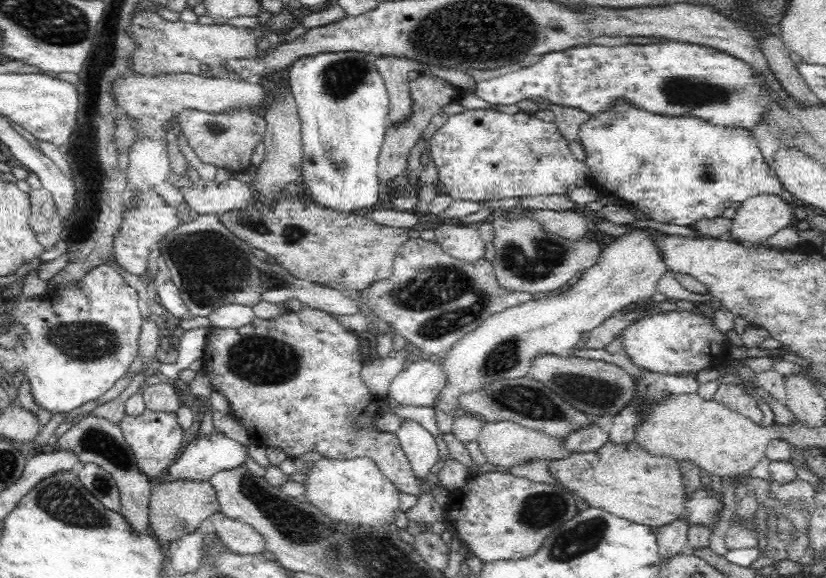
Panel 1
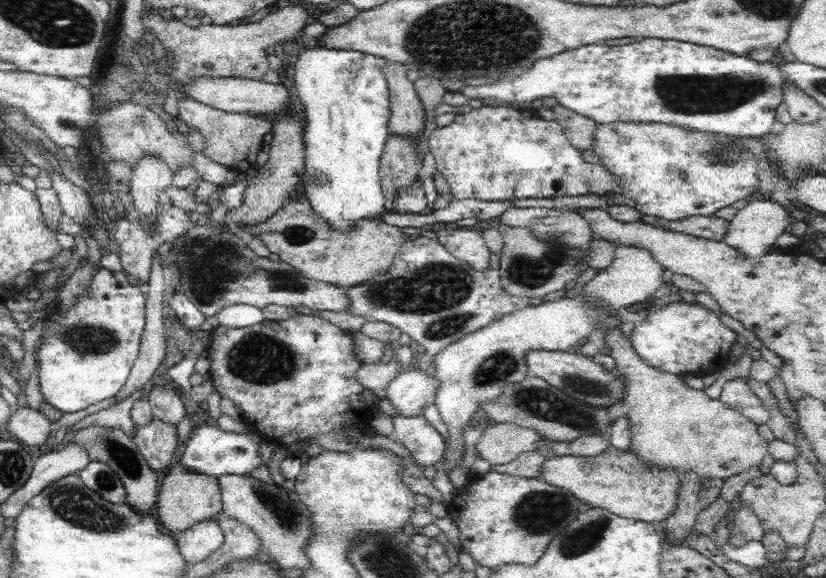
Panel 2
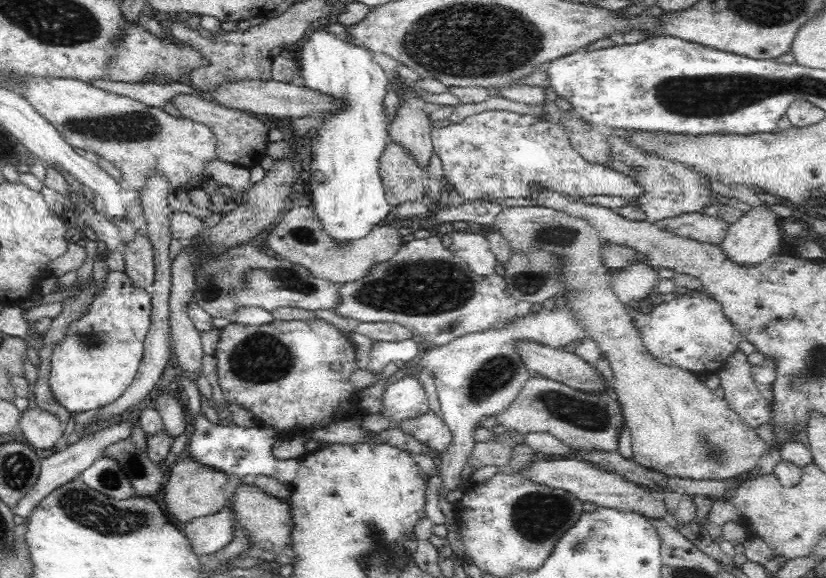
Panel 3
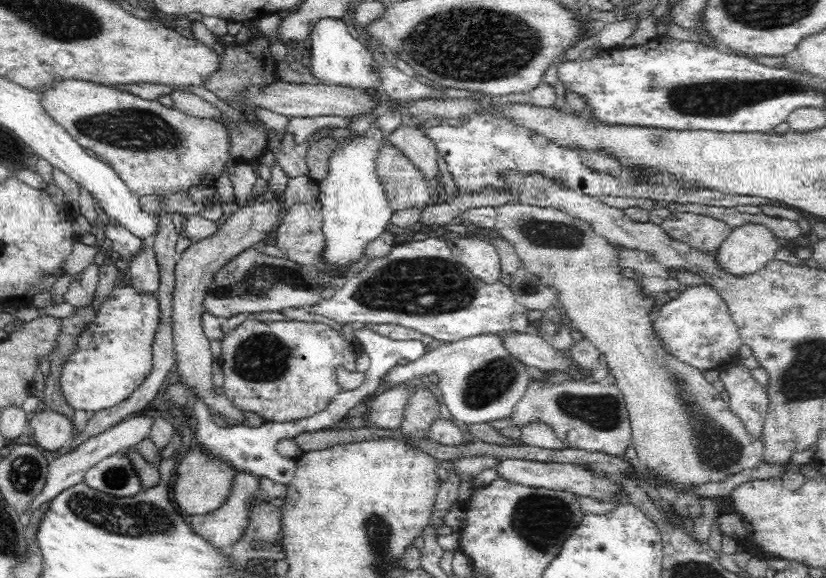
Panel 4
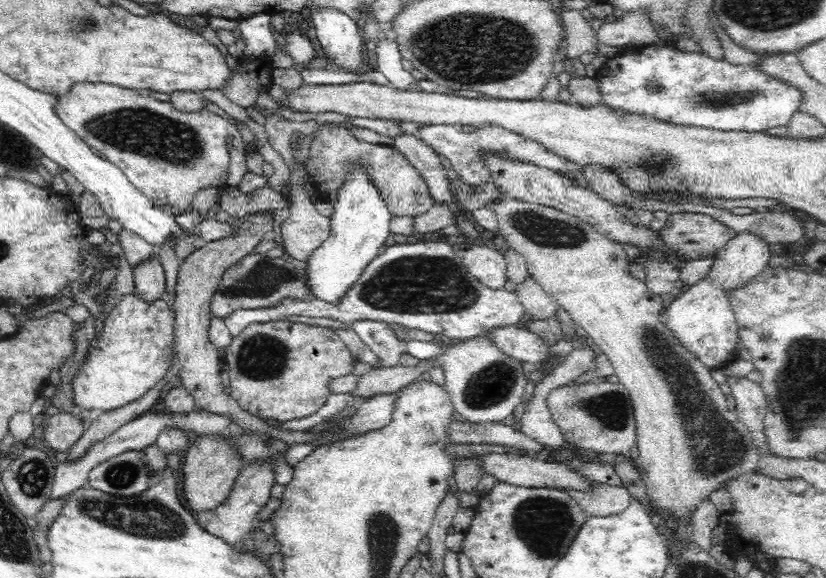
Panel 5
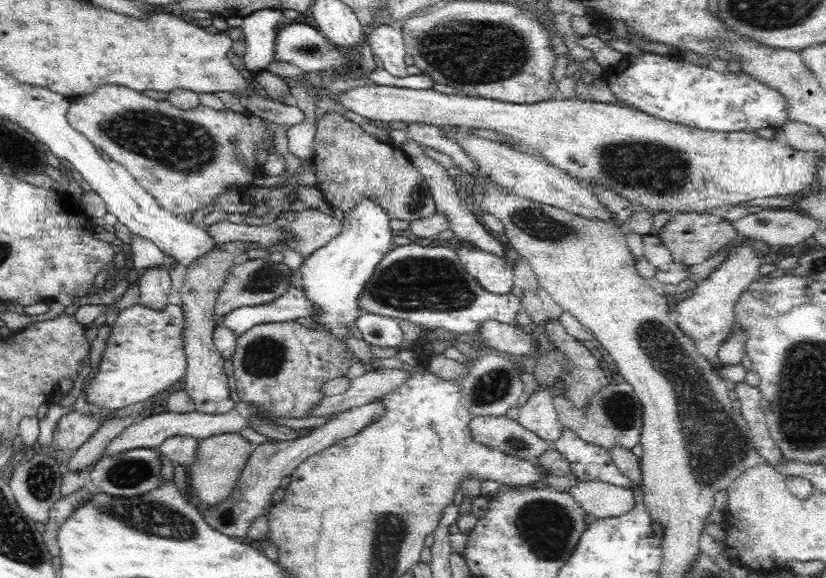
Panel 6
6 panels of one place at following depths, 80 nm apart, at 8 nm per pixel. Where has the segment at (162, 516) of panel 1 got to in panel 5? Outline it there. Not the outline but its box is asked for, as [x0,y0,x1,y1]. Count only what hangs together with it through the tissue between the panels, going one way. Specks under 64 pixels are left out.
[178,434,244,513]

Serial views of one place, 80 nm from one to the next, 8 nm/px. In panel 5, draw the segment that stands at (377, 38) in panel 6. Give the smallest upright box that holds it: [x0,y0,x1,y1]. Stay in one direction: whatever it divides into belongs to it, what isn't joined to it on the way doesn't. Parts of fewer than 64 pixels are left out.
[377,35,418,90]

